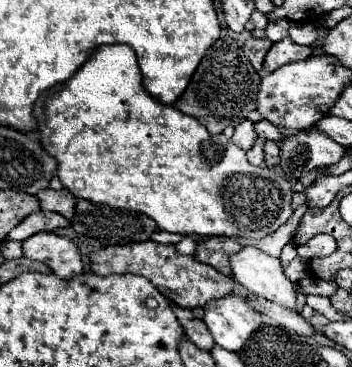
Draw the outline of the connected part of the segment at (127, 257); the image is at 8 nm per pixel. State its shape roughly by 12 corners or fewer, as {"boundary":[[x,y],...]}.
{"boundary":[[154,241],[90,255],[96,275],[146,277],[168,301],[196,309],[234,279]]}

